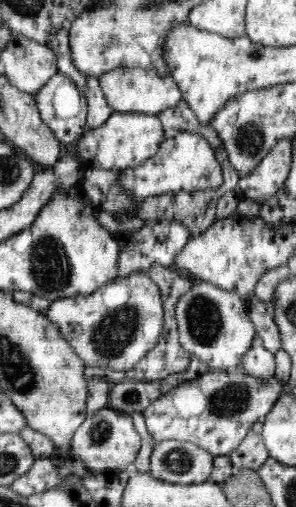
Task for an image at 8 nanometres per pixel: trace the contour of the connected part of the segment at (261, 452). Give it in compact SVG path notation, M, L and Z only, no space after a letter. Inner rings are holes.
M264 418L255 422L249 430L246 438L239 446L228 455L235 470L258 468L270 457L262 438L262 425Z

